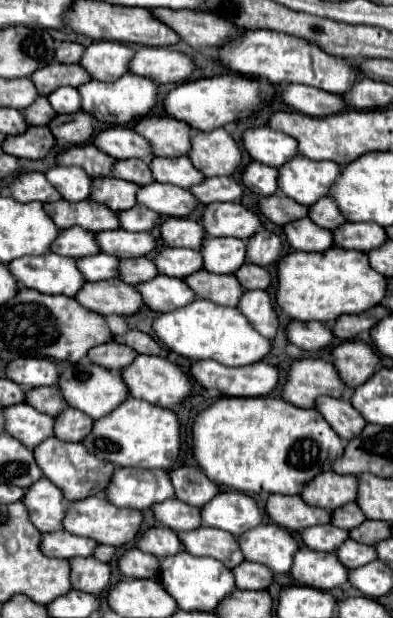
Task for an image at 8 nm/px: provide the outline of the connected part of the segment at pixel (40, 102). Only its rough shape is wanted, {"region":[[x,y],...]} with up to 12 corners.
{"region":[[44,96],[24,110],[30,126],[46,126],[56,116]]}

